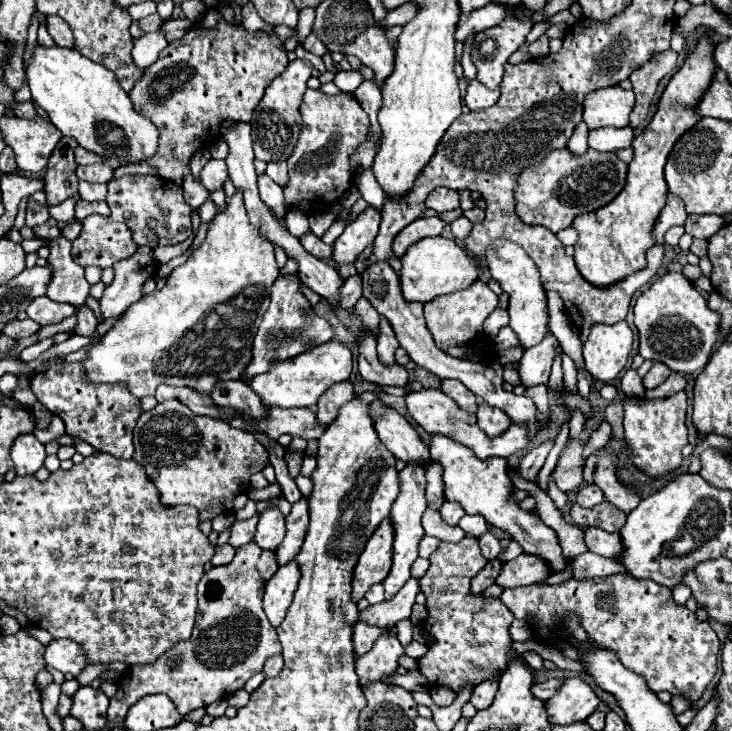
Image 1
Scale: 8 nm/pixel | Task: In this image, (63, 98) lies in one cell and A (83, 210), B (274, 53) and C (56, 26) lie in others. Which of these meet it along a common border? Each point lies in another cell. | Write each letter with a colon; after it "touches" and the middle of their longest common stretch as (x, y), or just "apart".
A: apart
B: touches (149, 120)
C: touches (64, 47)

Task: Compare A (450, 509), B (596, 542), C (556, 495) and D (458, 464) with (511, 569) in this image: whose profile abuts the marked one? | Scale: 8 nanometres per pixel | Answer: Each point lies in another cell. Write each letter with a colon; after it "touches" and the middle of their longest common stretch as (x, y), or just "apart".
A: apart
B: apart
C: apart
D: touches (540, 558)

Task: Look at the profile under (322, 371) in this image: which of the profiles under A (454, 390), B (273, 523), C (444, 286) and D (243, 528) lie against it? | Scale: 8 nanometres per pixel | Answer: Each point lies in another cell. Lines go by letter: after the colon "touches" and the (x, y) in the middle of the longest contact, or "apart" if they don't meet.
A: apart
B: apart
C: apart
D: apart

